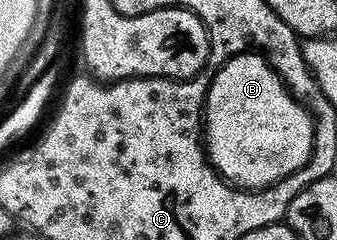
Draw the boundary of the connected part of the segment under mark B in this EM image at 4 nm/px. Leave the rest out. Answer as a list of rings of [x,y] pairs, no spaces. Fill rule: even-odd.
[[[251,56],[231,58],[225,60],[219,72],[211,72],[211,106],[203,108],[201,148],[213,168],[229,186],[235,186],[237,192],[247,196],[261,196],[263,192],[291,182],[291,178],[301,174],[315,156],[313,140],[319,126],[321,116],[317,114],[317,110],[295,94],[285,78],[285,72],[269,64],[269,60],[259,60]],[[269,120],[273,124],[281,124],[282,132],[261,132],[268,126]]]

